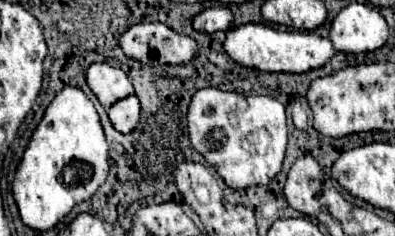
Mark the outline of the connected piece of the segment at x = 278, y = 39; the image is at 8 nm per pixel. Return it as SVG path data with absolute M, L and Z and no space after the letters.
M244 24L228 30L224 50L240 66L258 68L262 72L294 72L294 74L320 68L334 54L334 46L328 38L320 38L312 32L280 32L264 24Z

